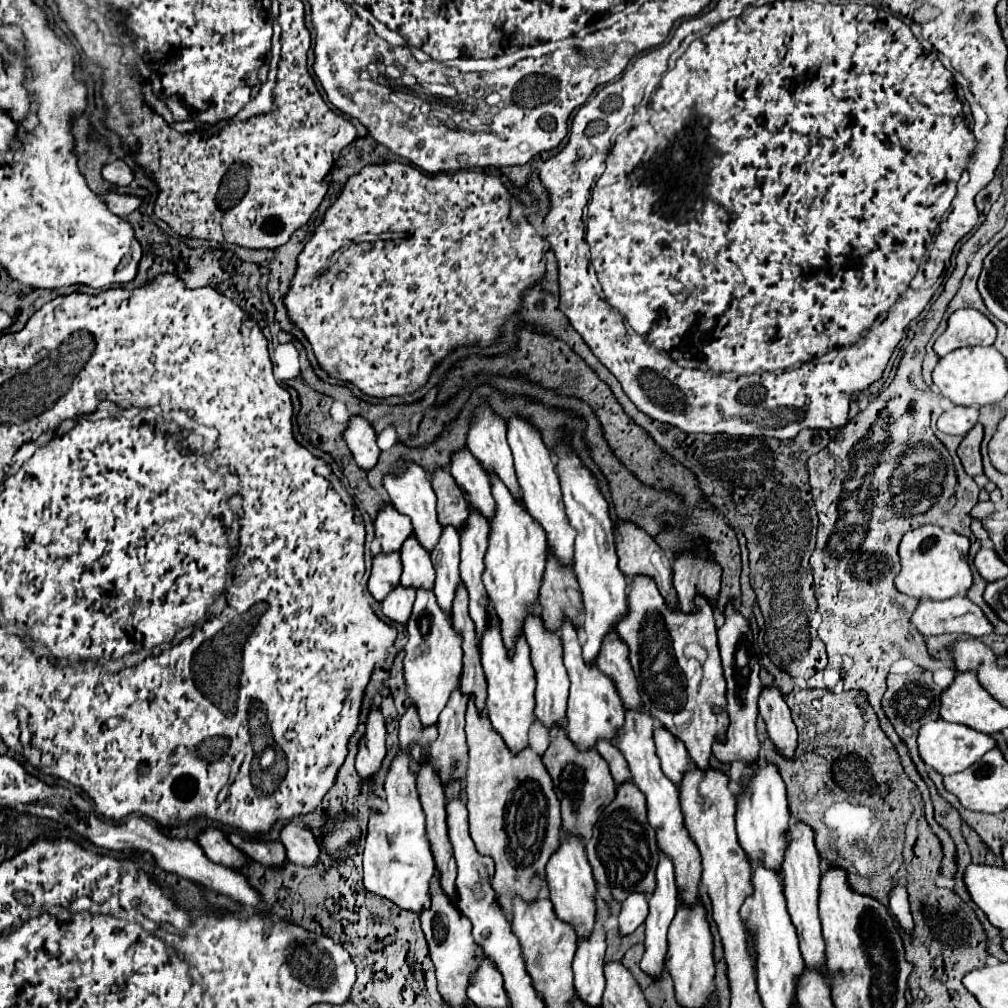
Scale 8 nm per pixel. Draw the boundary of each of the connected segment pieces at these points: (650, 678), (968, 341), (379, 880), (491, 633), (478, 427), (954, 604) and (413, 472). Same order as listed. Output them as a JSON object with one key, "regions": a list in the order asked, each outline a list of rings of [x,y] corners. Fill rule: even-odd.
{"regions":[[[[633,578],[629,588],[629,614],[619,622],[617,634],[629,648],[629,662],[637,676],[643,704],[663,728],[685,744],[695,768],[707,770],[711,748],[715,742],[725,742],[729,722],[713,610],[703,596],[695,600],[699,606],[695,614],[669,610],[651,578]],[[687,644],[703,646],[707,660],[701,664],[697,658],[687,656]]],[[[961,308],[949,316],[947,328],[933,344],[933,350],[937,356],[945,356],[963,346],[991,346],[995,336],[997,330],[987,316],[973,308]]],[[[409,744],[407,752],[399,752],[391,760],[391,768],[383,782],[383,806],[379,810],[369,810],[369,830],[363,850],[363,870],[365,870],[365,888],[381,898],[391,900],[401,910],[421,914],[431,908],[431,878],[435,874],[435,862],[425,838],[425,814],[421,810],[417,776],[411,770],[409,762],[423,762],[423,748]]],[[[491,618],[489,628],[483,634],[481,642],[481,658],[483,658],[483,670],[487,678],[487,716],[491,720],[493,730],[503,738],[505,746],[511,750],[511,754],[519,754],[523,748],[529,746],[527,732],[535,722],[535,674],[529,660],[529,646],[525,642],[525,636],[517,638],[515,656],[507,656],[507,648],[501,638],[499,622]]],[[[481,406],[475,412],[467,436],[467,448],[485,470],[491,470],[491,474],[499,476],[499,480],[515,494],[515,498],[521,498],[519,482],[513,470],[511,448],[507,444],[505,422],[495,416],[489,406]]],[[[953,596],[939,602],[921,600],[911,616],[911,624],[923,636],[969,634],[979,638],[993,632],[993,626],[983,616],[981,608],[967,596]]],[[[409,464],[401,476],[393,476],[393,474],[385,476],[383,486],[385,486],[395,510],[399,510],[399,514],[405,514],[411,518],[411,522],[415,526],[415,538],[419,538],[421,546],[427,548],[427,552],[431,552],[435,548],[435,542],[439,540],[439,530],[443,530],[443,528],[441,528],[441,524],[437,524],[437,510],[435,510],[437,498],[435,498],[427,472],[419,464]]]]}

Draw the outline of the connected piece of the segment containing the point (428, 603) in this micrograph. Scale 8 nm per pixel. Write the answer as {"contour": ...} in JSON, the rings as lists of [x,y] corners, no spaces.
{"contour":[[[419,590],[413,606],[411,620],[407,624],[409,640],[405,644],[403,658],[403,676],[407,688],[407,700],[417,708],[419,720],[423,726],[433,726],[447,706],[451,694],[459,686],[461,678],[461,636],[455,632],[449,616],[437,606],[435,594],[431,590]]]}

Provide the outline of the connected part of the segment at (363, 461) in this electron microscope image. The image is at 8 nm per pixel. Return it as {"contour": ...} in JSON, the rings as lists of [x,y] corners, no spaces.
{"contour":[[[353,416],[349,420],[349,426],[345,430],[345,440],[361,470],[371,470],[377,464],[379,460],[377,438],[371,426],[361,416]]]}

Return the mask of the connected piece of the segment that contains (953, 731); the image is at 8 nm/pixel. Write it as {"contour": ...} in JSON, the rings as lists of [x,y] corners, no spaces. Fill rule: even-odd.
{"contour":[[[935,720],[927,722],[923,728],[919,728],[917,734],[917,746],[919,746],[919,756],[927,766],[937,770],[941,776],[947,774],[957,774],[975,764],[987,750],[995,748],[995,740],[987,734],[975,732],[963,724],[951,724],[945,720]]]}

